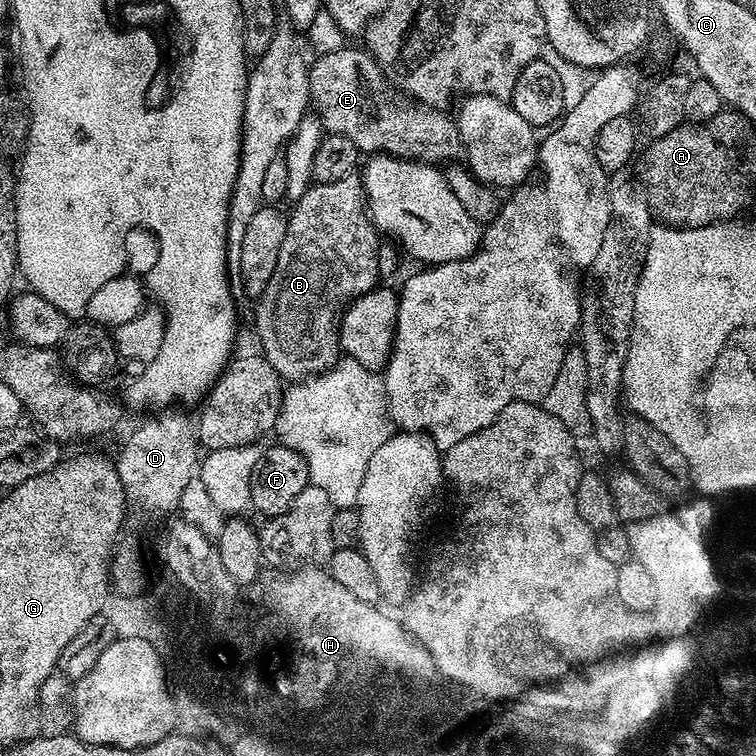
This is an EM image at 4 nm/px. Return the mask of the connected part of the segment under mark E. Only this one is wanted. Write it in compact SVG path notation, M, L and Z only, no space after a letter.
M345 46L315 59L308 70L311 103L320 107L318 116L329 133L345 135L364 154L381 152L437 166L455 161L461 155L455 119L451 115L443 116L439 107L413 102L397 94L367 51Z

